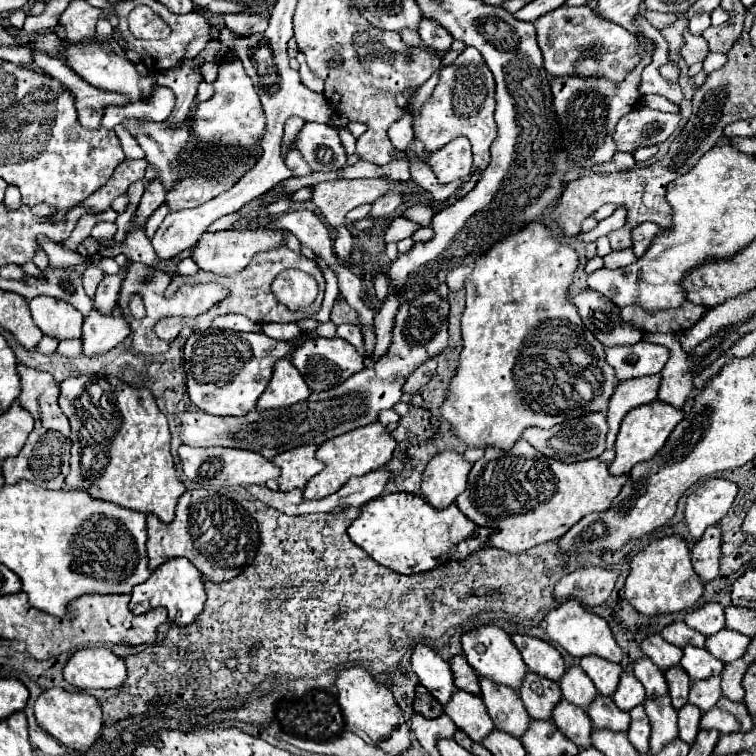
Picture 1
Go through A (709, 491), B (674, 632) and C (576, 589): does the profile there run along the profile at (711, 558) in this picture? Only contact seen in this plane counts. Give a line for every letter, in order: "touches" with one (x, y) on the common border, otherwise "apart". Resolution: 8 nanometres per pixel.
A: touches (705, 531)
B: apart
C: apart

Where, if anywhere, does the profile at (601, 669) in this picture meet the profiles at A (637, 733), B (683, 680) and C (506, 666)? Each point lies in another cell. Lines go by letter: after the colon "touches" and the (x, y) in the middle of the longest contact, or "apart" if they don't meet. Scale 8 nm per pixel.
A: apart
B: apart
C: apart

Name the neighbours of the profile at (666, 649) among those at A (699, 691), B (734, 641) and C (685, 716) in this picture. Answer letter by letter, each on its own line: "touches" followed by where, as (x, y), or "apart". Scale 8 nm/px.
A: apart
B: apart
C: apart

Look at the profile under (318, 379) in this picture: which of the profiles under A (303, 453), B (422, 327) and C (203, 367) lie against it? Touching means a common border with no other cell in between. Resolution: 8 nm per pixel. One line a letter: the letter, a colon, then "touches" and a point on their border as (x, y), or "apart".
A: apart
B: touches (341, 382)
C: touches (295, 349)

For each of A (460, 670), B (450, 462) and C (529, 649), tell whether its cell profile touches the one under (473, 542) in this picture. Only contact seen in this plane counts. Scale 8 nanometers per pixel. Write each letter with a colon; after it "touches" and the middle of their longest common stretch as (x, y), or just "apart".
A: apart
B: touches (433, 505)
C: apart

